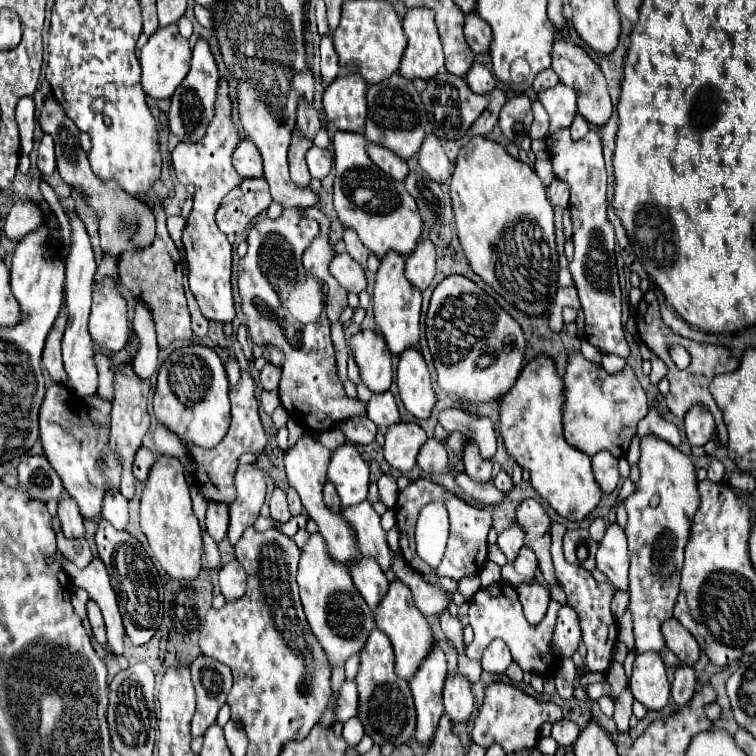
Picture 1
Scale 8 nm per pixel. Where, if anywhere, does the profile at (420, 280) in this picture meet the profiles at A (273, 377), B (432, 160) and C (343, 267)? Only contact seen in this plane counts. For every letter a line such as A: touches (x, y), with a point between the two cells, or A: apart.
A: apart
B: apart
C: apart

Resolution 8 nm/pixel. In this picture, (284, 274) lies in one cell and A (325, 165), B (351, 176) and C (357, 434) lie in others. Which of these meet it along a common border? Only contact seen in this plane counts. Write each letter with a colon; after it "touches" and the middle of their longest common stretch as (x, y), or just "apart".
A: apart
B: apart
C: touches (351, 417)

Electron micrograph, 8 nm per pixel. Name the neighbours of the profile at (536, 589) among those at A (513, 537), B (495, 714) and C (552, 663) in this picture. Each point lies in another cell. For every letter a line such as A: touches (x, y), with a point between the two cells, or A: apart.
A: apart
B: apart
C: touches (523, 611)

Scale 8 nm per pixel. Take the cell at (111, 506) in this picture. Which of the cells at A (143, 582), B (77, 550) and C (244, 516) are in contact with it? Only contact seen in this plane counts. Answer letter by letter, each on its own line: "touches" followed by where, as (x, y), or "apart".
A: touches (111, 525)
B: apart
C: apart

